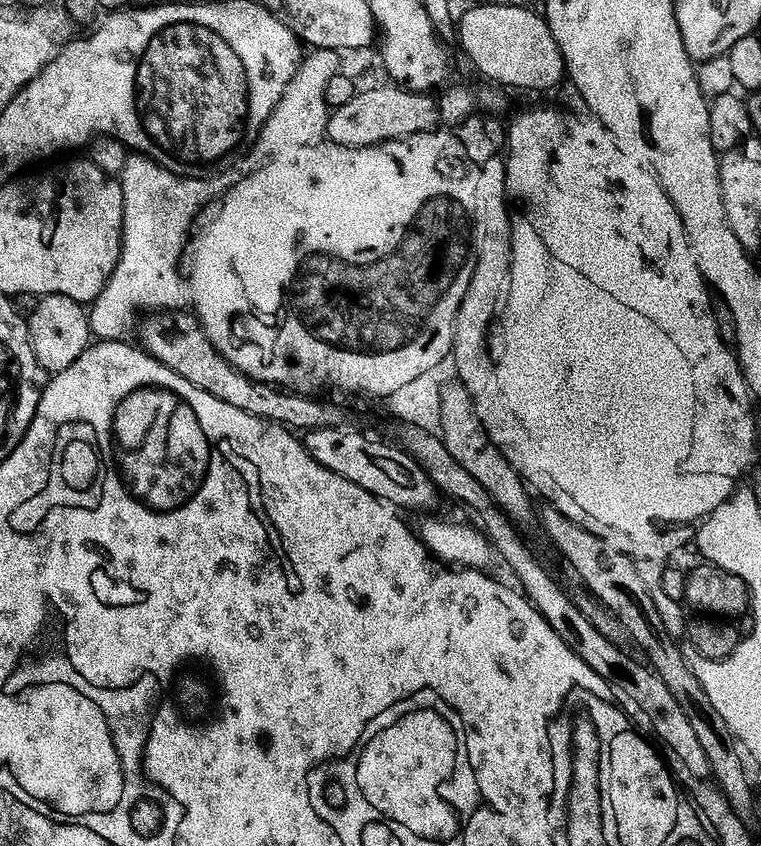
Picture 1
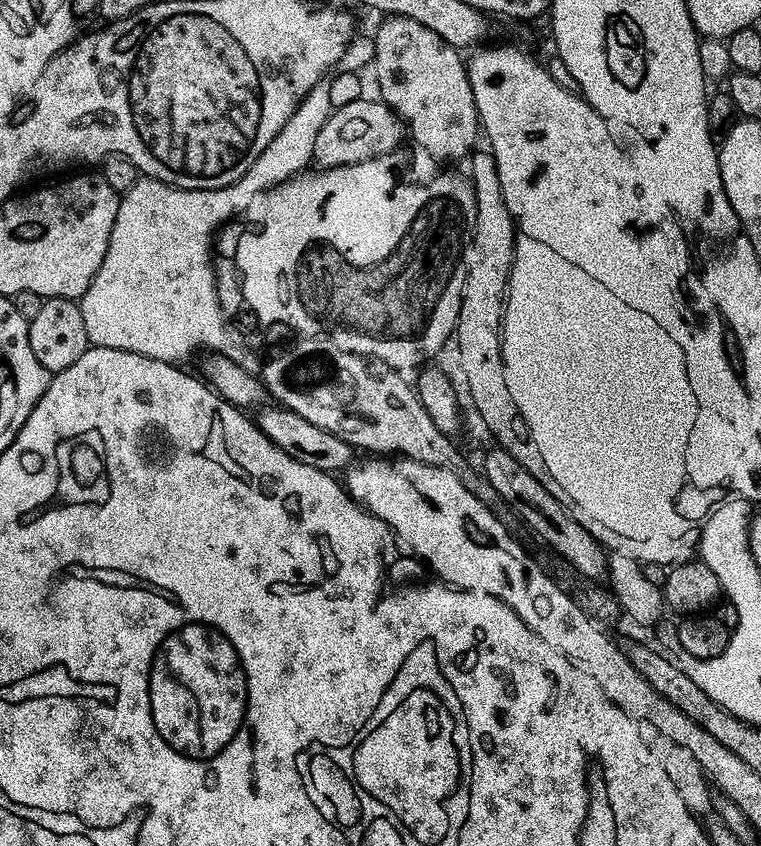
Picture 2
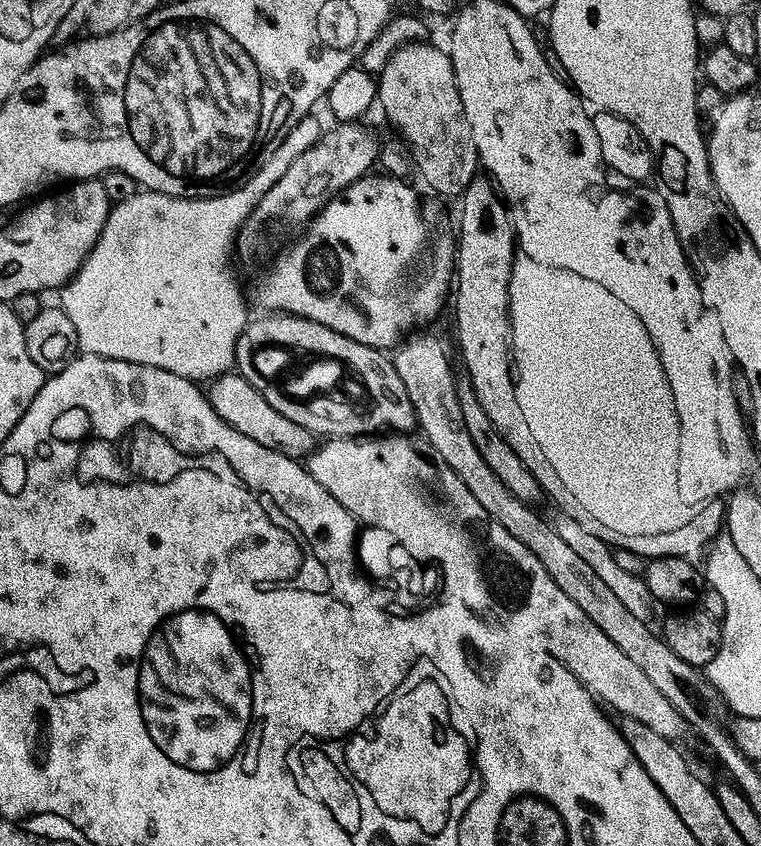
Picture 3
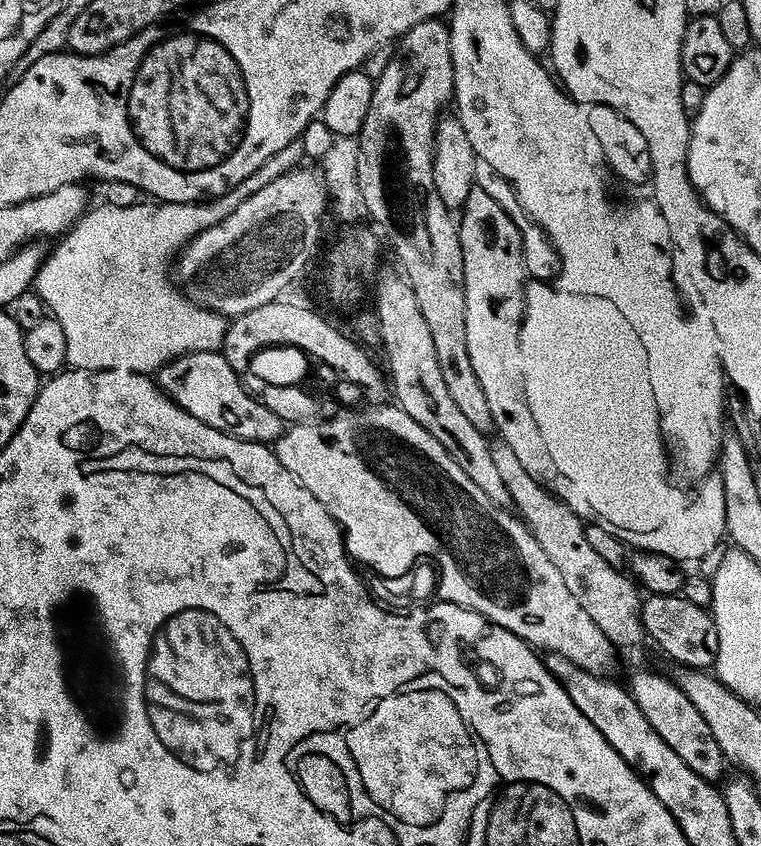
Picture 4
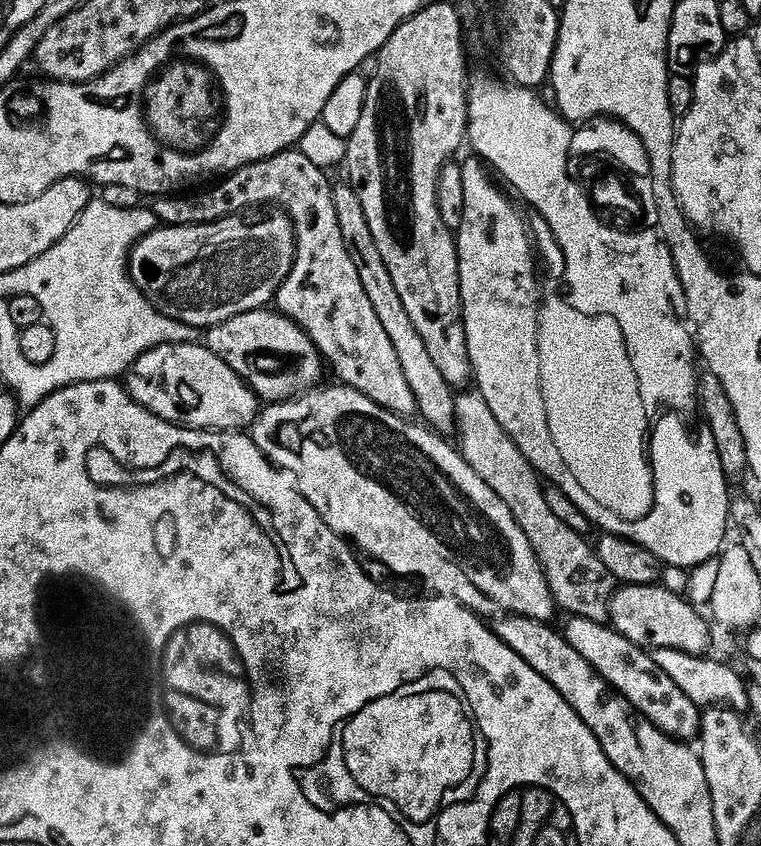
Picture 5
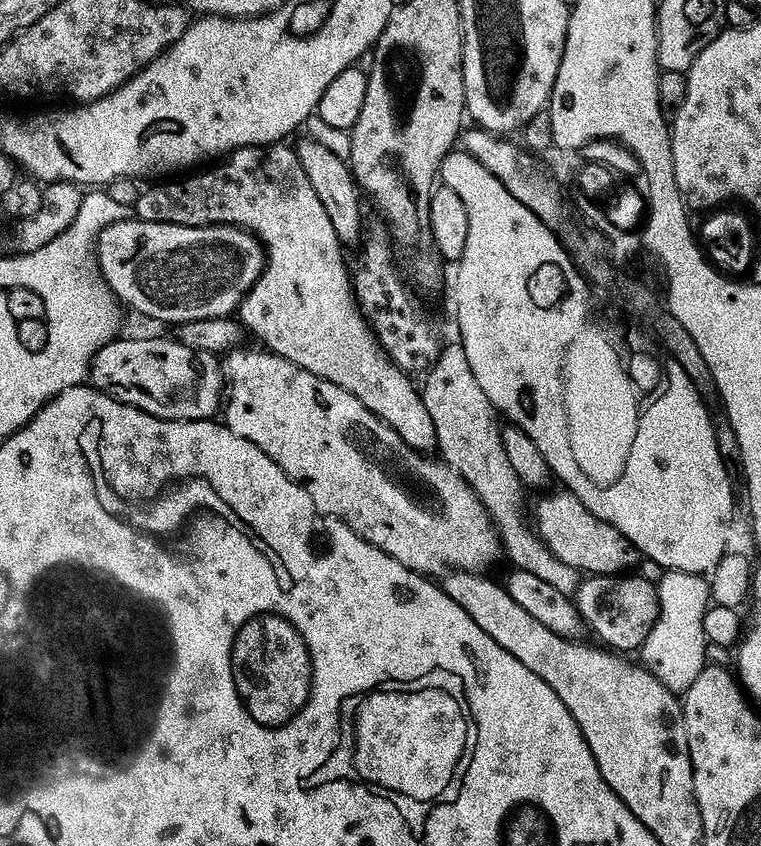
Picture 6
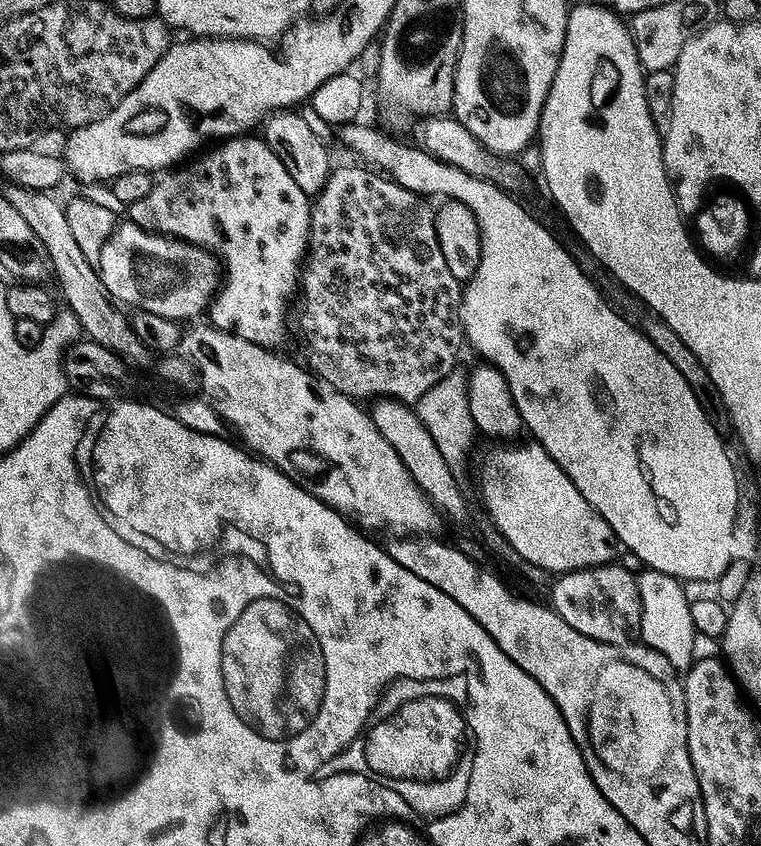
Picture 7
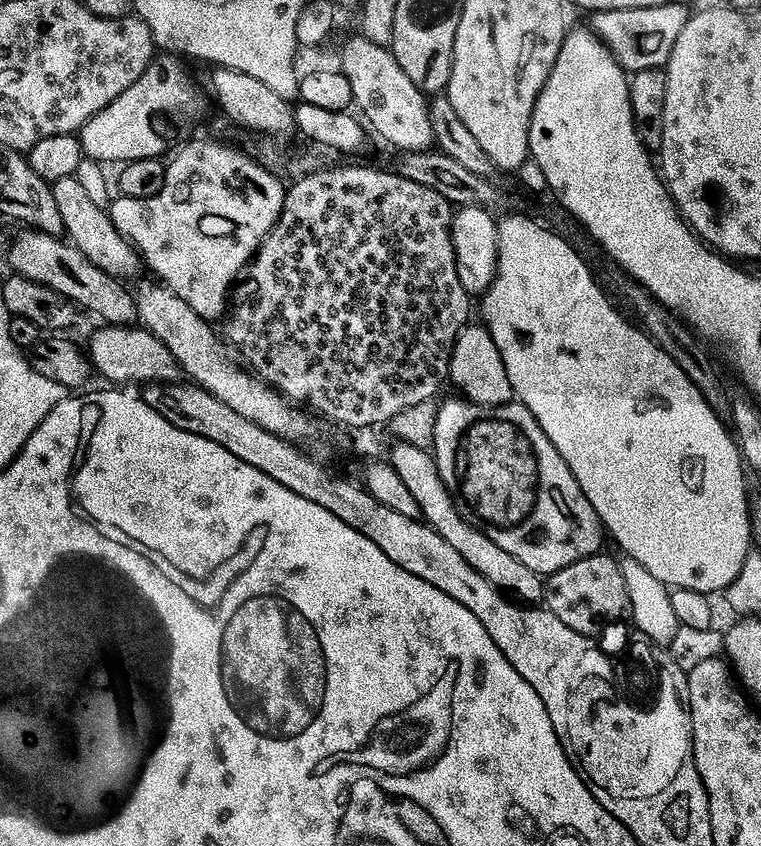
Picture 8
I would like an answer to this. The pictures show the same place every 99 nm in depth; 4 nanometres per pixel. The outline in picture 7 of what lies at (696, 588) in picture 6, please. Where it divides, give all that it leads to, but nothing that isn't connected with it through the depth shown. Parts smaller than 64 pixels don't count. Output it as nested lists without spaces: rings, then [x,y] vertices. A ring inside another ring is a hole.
[[[646,570],[637,575],[639,582],[639,600],[642,602],[639,637],[645,647],[665,660],[674,670],[686,670],[693,663],[692,644],[695,629],[692,622],[689,597],[683,583],[672,577],[667,571]]]

